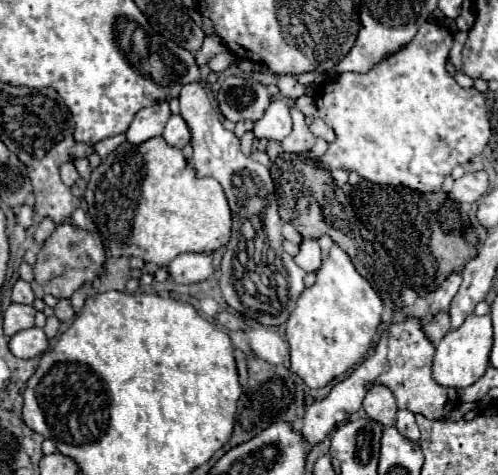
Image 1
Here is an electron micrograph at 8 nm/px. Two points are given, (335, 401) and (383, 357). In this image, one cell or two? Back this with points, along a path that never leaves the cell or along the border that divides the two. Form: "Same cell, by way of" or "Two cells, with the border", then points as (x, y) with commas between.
Same cell, by way of (345, 386), (365, 376)

